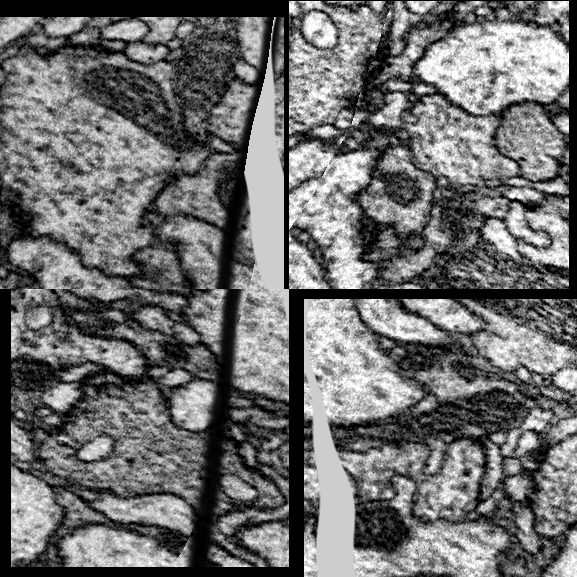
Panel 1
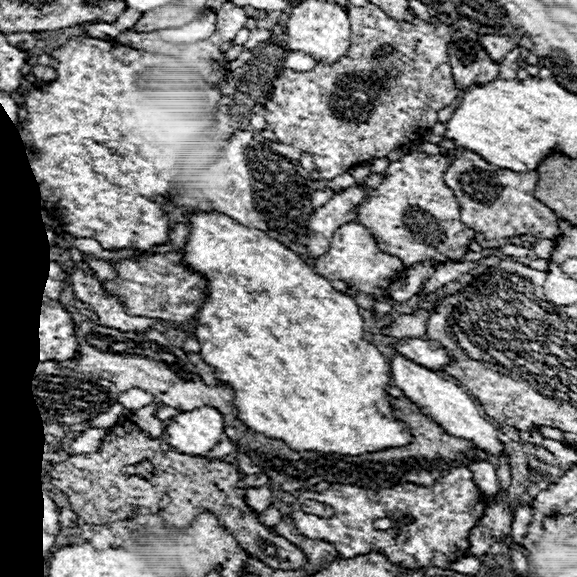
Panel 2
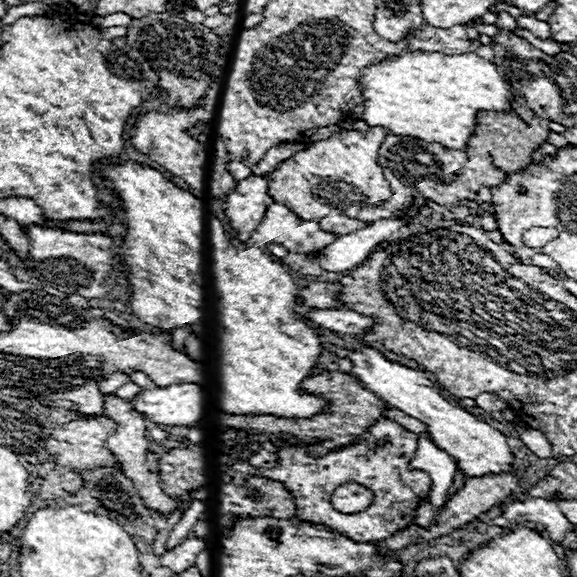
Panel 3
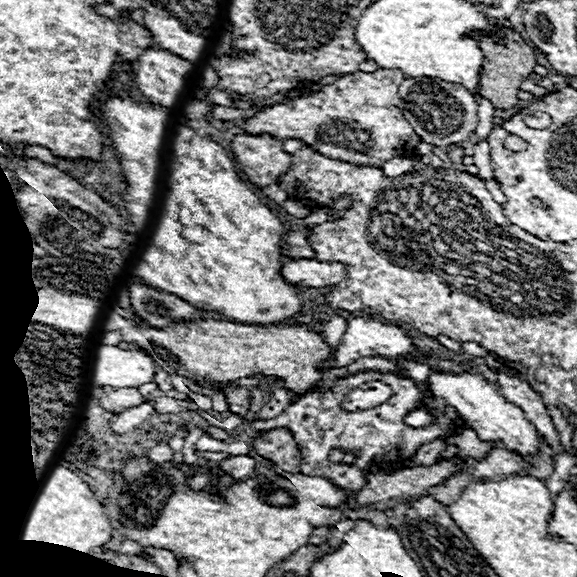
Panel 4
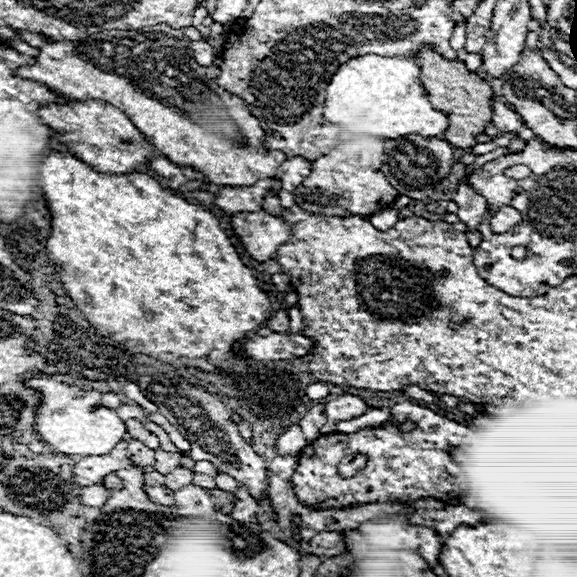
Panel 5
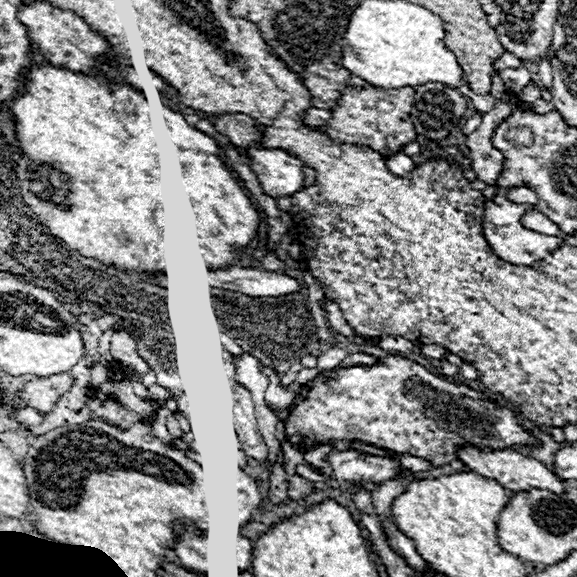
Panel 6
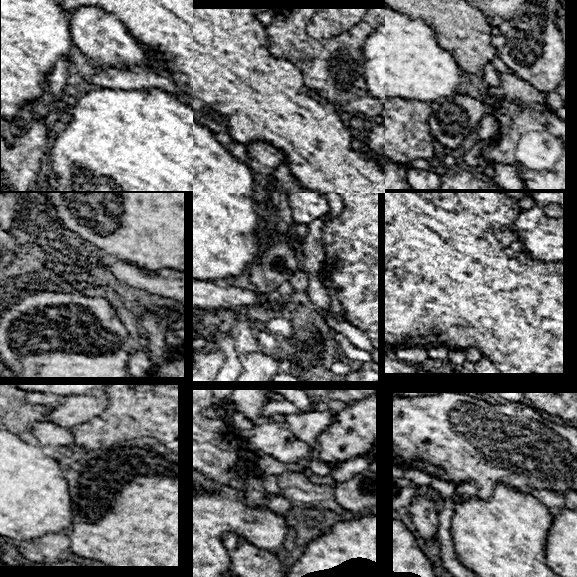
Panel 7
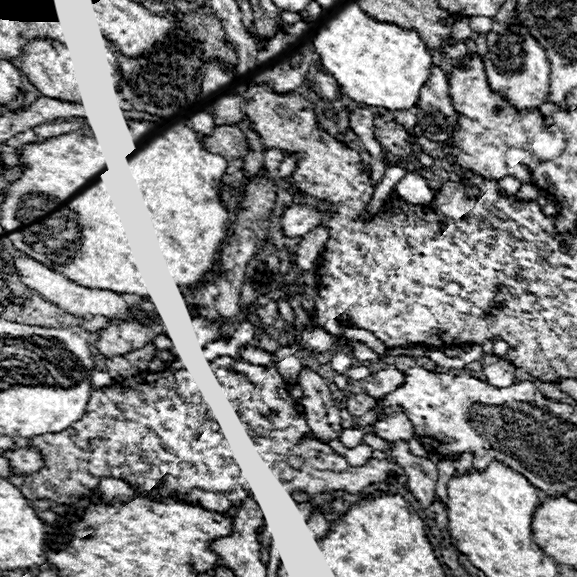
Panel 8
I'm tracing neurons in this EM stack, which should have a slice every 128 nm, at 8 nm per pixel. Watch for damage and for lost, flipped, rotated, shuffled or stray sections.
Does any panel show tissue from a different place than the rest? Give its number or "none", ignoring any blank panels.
none

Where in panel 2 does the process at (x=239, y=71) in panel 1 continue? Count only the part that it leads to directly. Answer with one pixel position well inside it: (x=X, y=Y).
(x=297, y=61)

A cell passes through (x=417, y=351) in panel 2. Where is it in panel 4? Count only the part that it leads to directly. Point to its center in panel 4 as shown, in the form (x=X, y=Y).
(x=310, y=274)

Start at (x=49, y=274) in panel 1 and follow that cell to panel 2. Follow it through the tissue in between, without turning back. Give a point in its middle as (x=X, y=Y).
(x=101, y=269)

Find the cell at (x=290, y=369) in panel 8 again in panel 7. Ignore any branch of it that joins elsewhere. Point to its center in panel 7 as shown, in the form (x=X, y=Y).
(x=299, y=398)

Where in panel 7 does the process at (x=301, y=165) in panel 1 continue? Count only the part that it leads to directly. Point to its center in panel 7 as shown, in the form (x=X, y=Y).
(x=308, y=204)

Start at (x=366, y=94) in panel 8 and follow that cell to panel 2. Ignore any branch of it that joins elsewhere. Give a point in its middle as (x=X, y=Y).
(x=515, y=124)

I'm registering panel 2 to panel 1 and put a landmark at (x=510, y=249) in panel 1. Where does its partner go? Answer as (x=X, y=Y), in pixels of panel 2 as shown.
(x=539, y=310)

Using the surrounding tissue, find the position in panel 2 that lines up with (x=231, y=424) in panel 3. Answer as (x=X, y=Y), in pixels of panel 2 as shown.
(x=302, y=455)

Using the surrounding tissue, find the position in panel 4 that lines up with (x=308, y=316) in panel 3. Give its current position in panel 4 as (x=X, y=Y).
(x=309, y=267)

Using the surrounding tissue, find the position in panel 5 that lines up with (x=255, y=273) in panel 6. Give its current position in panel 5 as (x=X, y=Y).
(x=249, y=337)

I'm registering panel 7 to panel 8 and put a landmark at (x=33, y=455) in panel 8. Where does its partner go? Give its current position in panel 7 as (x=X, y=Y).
(x=58, y=415)

